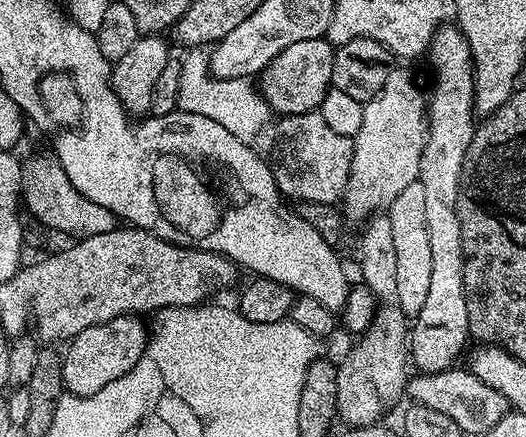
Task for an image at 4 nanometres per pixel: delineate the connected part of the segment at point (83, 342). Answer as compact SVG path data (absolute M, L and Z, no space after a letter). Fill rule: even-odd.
M122 315L113 321L105 321L101 325L93 325L89 329L81 329L66 344L67 351L62 352L63 385L72 396L92 395L109 381L117 381L117 377L125 377L133 365L147 348L149 327L142 323L142 318L135 315Z

